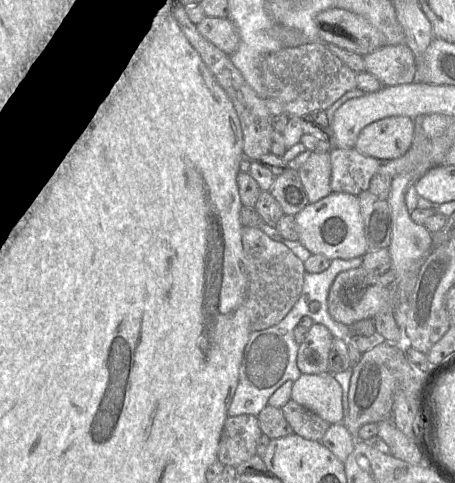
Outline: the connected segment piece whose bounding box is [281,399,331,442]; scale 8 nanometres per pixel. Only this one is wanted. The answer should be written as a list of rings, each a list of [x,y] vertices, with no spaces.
[[[290,399],[281,411],[292,427],[294,434],[307,440],[320,441],[330,427],[330,423]]]

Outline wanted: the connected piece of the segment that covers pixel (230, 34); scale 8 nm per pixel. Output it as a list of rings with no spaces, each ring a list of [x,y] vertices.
[[[204,17],[196,24],[197,31],[226,55],[231,56],[239,44],[237,28],[228,18]]]

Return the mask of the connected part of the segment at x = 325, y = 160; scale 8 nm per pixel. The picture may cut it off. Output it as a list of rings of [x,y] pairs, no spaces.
[[[312,152],[298,169],[309,203],[315,203],[332,192],[329,152]]]

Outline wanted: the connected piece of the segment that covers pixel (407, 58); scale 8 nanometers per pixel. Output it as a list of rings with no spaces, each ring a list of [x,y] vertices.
[[[406,43],[386,45],[363,56],[365,71],[376,77],[383,86],[408,84],[414,82],[416,60]]]

